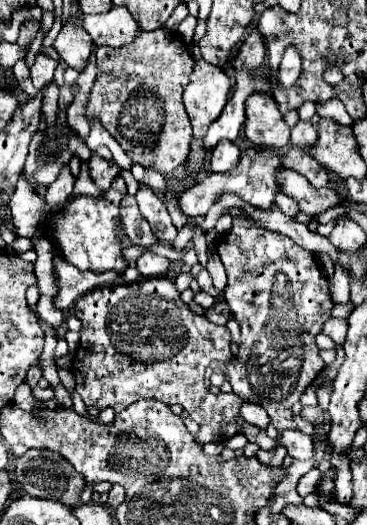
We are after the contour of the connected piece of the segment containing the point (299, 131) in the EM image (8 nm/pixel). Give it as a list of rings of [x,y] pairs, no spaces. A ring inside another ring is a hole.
[[[315,113],[309,123],[299,121],[299,123],[293,127],[293,131],[291,131],[291,143],[293,143],[299,151],[305,151],[307,155],[309,155],[311,149],[317,145],[317,121],[321,121],[321,117]]]

